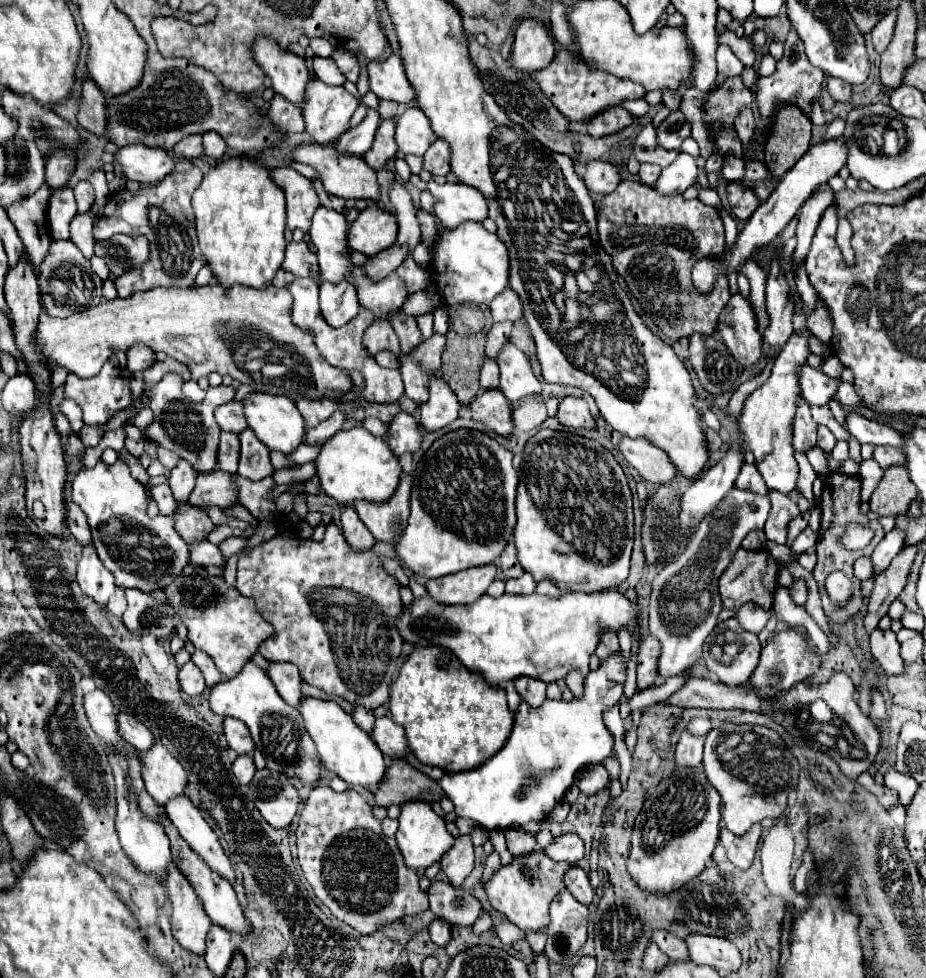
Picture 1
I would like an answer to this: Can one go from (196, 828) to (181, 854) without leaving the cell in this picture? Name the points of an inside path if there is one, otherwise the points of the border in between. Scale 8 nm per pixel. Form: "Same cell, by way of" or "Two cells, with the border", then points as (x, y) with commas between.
Two cells, with the border (175, 826), (178, 829), (179, 835), (182, 835), (182, 838), (186, 840), (187, 845), (190, 845), (194, 852), (202, 858)

